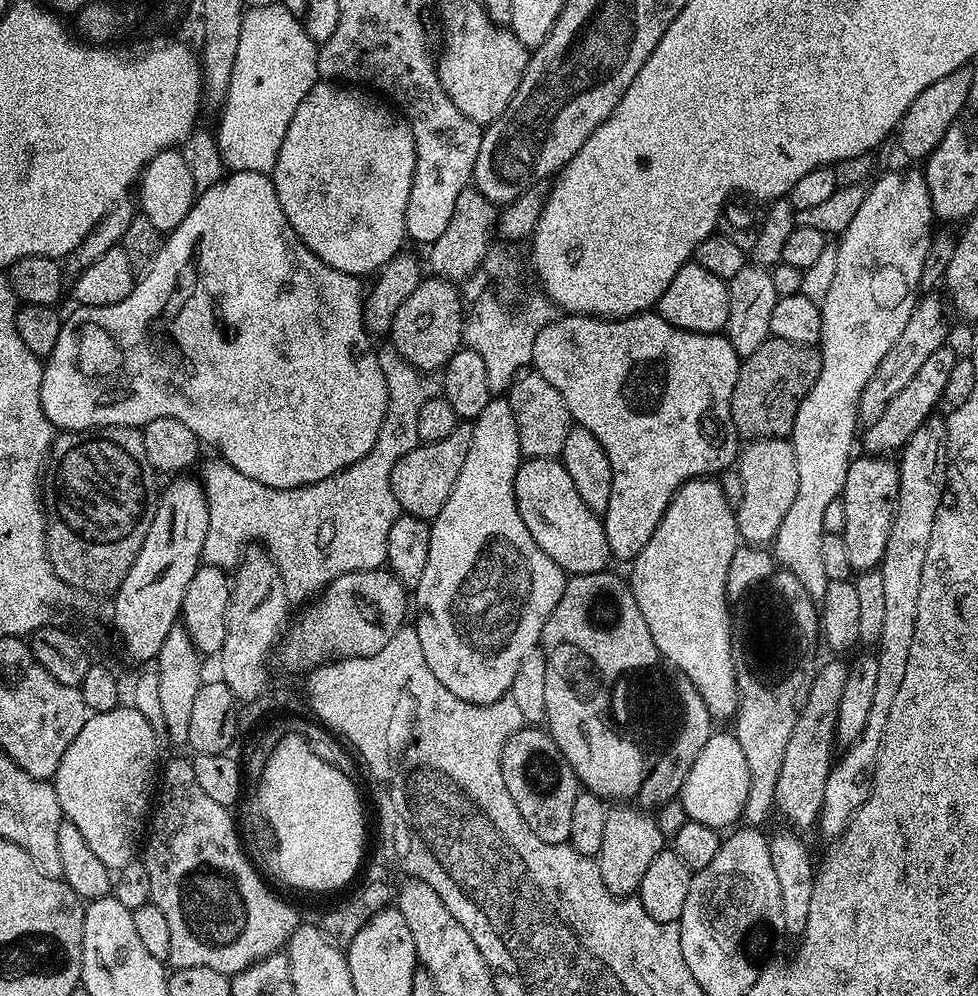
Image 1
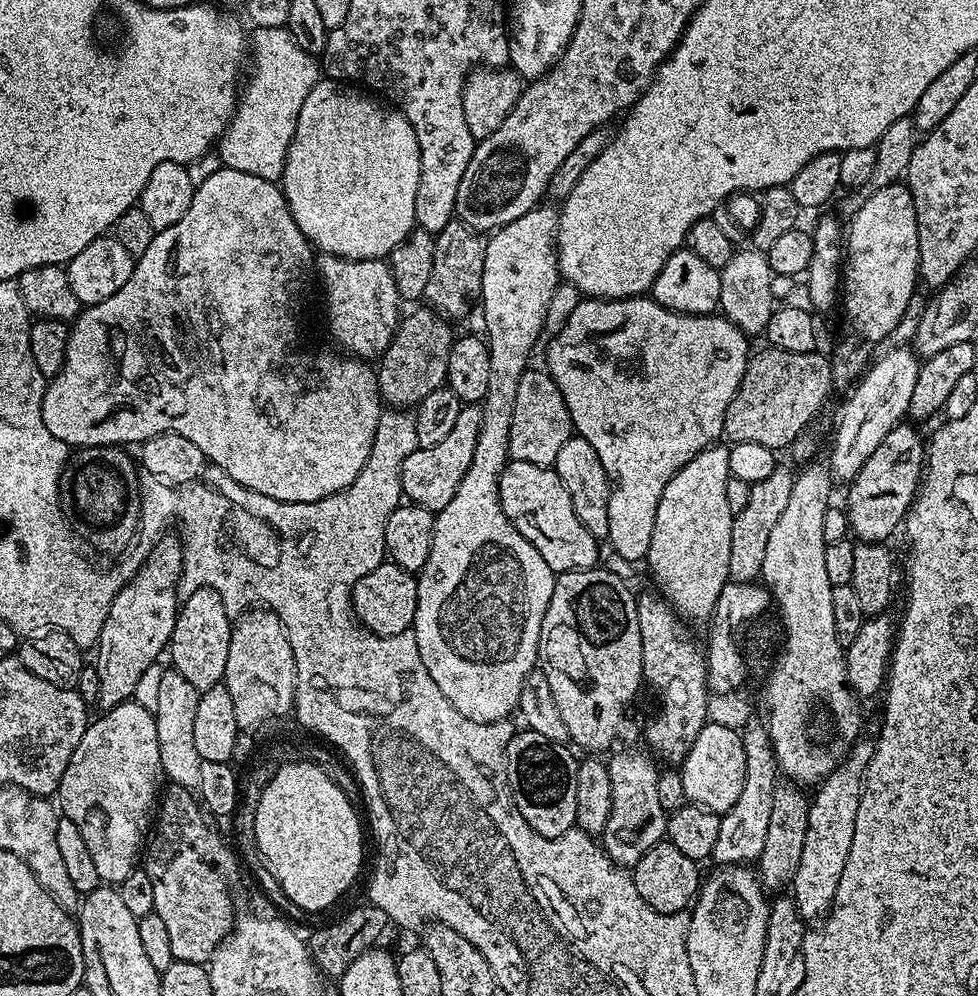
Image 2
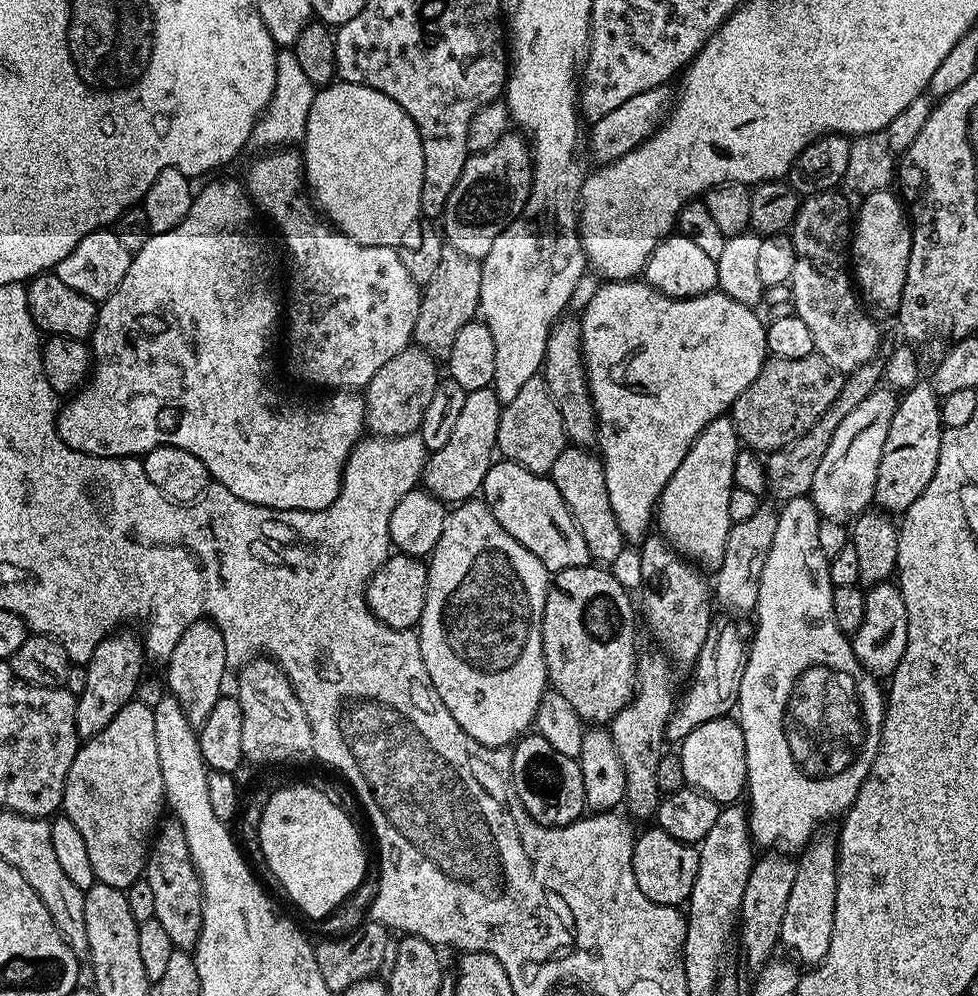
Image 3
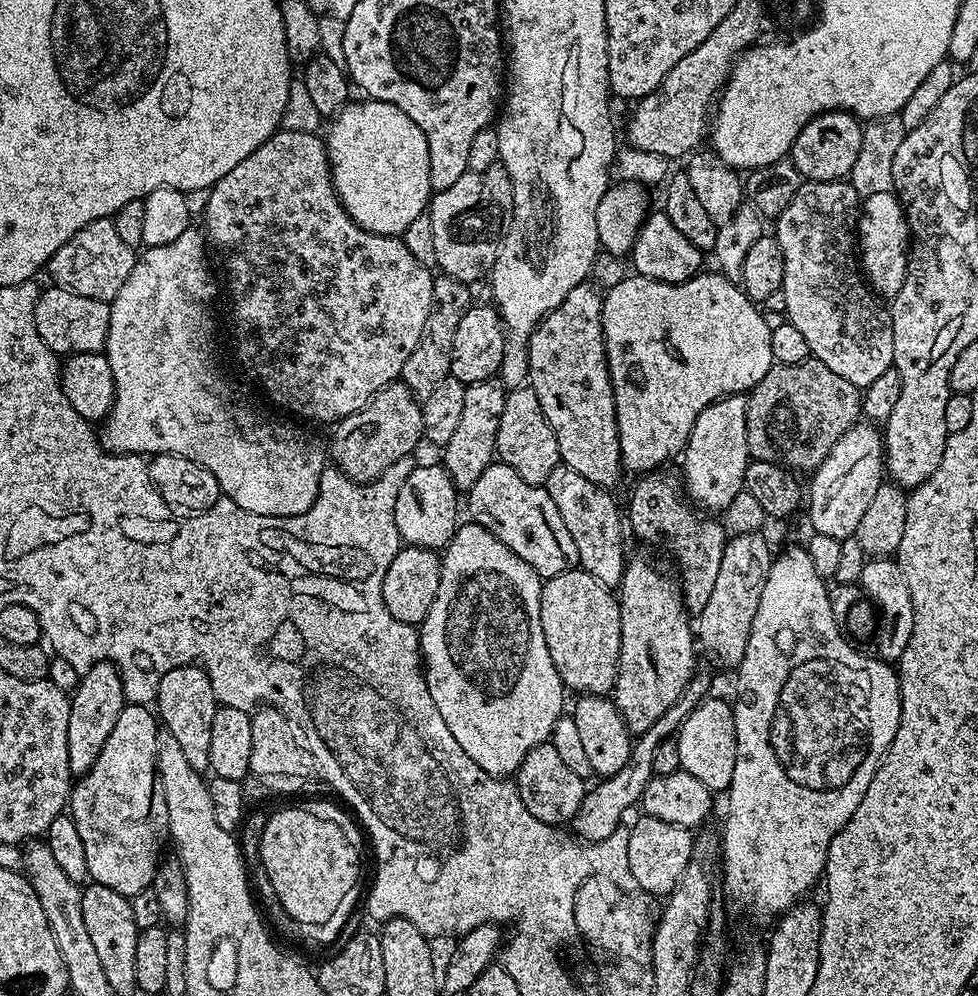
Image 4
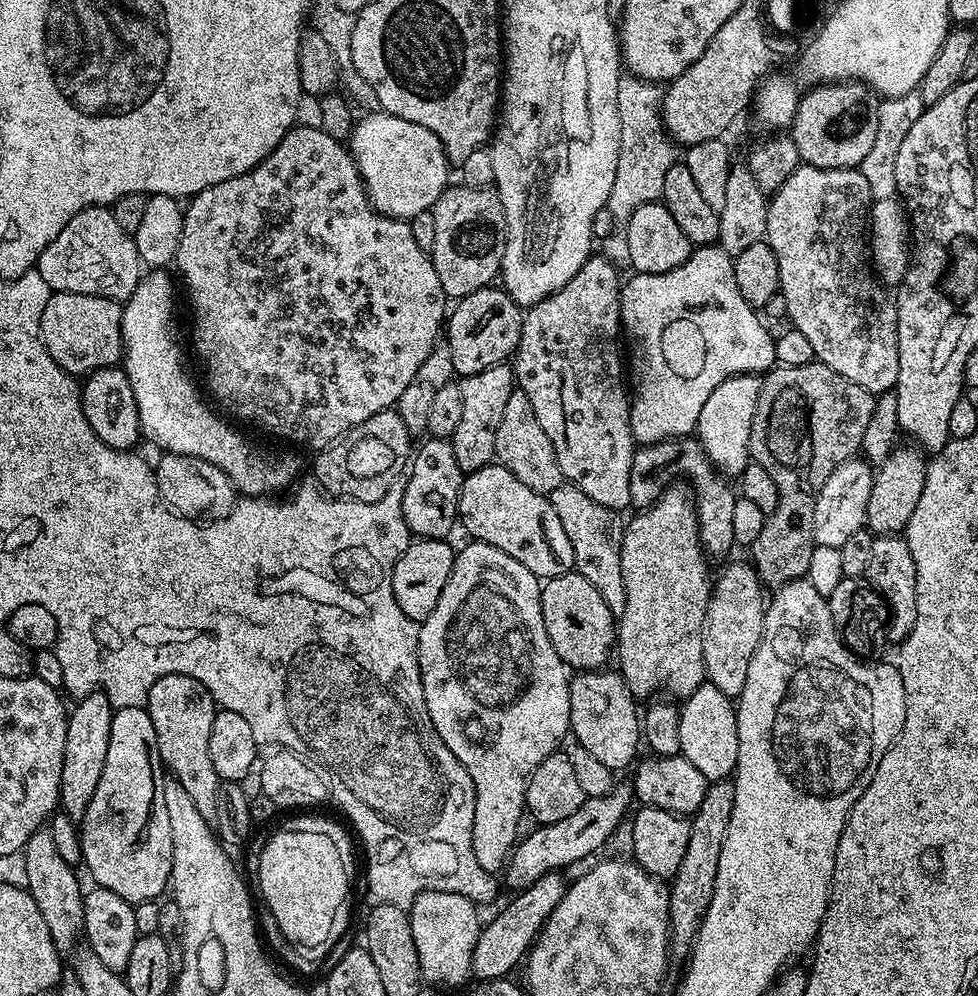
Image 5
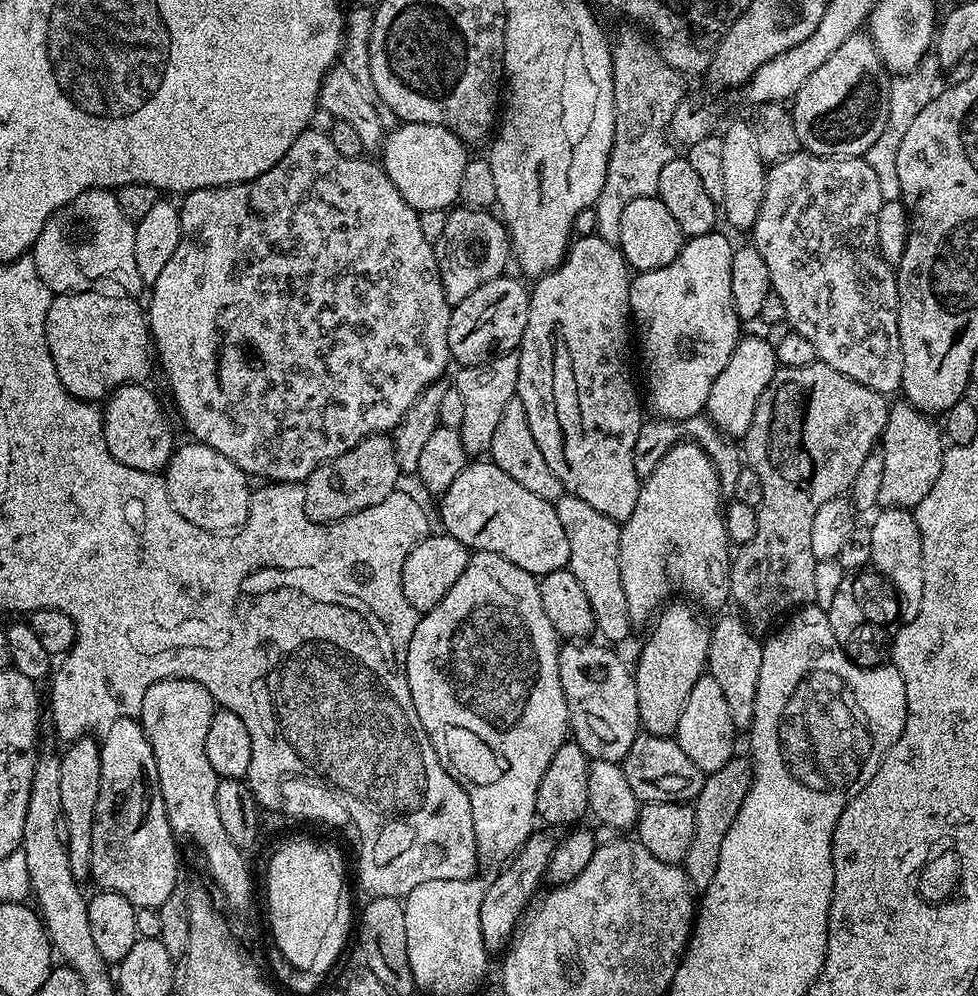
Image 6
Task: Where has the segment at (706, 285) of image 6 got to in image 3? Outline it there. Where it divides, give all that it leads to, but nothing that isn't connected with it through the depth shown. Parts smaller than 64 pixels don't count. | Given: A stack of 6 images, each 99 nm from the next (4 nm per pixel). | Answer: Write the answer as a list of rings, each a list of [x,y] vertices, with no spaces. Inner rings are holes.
[[[633,278],[631,280],[614,280],[611,282],[601,283],[600,289],[594,298],[591,299],[590,304],[586,306],[583,312],[579,313],[578,319],[580,322],[580,353],[584,355],[584,369],[588,375],[588,389],[592,395],[592,405],[596,411],[596,423],[598,425],[598,452],[604,462],[604,473],[606,474],[606,490],[610,494],[610,506],[614,506],[614,518],[618,518],[618,530],[624,535],[625,541],[635,542],[643,541],[644,537],[649,535],[651,526],[654,524],[654,513],[657,511],[660,495],[666,486],[666,482],[670,482],[670,478],[674,478],[674,470],[678,470],[678,466],[682,466],[682,458],[686,458],[686,454],[691,450],[692,444],[698,438],[698,434],[702,434],[702,430],[706,430],[706,426],[710,426],[710,422],[714,422],[719,416],[725,415],[731,409],[740,395],[746,390],[746,386],[750,386],[750,382],[754,382],[754,378],[758,378],[758,374],[762,370],[765,360],[769,359],[768,347],[766,346],[766,324],[762,319],[756,317],[757,309],[755,307],[743,304],[742,302],[734,302],[734,298],[730,298],[725,292],[714,291],[702,294],[698,298],[686,298],[685,300],[675,300],[666,294],[662,294],[657,288],[651,288],[647,282],[641,282],[639,279]]]

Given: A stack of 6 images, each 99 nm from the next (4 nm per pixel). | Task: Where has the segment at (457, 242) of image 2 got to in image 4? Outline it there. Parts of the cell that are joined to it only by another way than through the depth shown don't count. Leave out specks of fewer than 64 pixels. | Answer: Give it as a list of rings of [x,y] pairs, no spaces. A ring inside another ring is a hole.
[[[443,274],[433,279],[430,317],[427,318],[422,338],[414,348],[414,353],[406,358],[401,376],[401,381],[415,393],[417,399],[429,397],[434,387],[438,386],[444,377],[451,375],[450,360],[453,358],[454,335],[459,323],[462,322],[463,314],[472,306],[470,291],[472,290],[469,285],[460,280],[452,280]]]

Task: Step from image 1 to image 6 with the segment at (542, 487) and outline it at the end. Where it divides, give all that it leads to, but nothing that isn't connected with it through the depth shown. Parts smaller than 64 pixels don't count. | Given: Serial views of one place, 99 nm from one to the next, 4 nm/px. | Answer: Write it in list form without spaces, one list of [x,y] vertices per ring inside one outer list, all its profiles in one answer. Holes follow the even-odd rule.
[[[484,462],[465,464],[462,474],[439,497],[443,531],[472,552],[498,554],[537,578],[567,568],[570,542],[566,542],[566,530],[558,522],[555,503],[530,494],[510,474],[502,474],[496,464],[480,463]]]

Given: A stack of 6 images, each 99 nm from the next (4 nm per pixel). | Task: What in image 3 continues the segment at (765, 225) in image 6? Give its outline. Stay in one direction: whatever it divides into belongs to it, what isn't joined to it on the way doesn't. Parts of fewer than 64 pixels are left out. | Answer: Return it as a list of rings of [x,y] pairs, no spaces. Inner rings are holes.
[[[843,191],[819,192],[807,197],[796,212],[792,222],[790,235],[794,242],[794,274],[790,281],[792,286],[791,307],[802,322],[810,330],[816,347],[815,355],[826,358],[830,366],[837,368],[842,374],[852,373],[863,363],[874,359],[880,349],[880,328],[864,313],[865,305],[854,287],[854,276],[850,271],[850,245],[854,235],[854,208],[848,205],[849,197]]]

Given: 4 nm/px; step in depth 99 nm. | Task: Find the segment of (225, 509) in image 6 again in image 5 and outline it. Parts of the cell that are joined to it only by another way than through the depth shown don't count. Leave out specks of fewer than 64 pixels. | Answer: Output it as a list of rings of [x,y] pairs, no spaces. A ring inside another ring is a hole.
[[[170,452],[161,455],[160,461],[155,461],[156,485],[160,491],[160,499],[173,512],[197,522],[222,520],[232,513],[238,503],[238,493],[235,486],[210,462],[202,458],[194,458],[186,454]]]

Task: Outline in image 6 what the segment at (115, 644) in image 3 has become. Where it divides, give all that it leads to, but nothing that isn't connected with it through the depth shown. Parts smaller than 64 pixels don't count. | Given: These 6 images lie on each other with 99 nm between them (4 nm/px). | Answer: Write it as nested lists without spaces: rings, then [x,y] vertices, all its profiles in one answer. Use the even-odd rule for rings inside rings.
[[[85,734],[79,740],[73,740],[60,756],[62,775],[58,781],[62,793],[62,832],[66,837],[66,847],[70,860],[70,870],[78,882],[89,879],[92,870],[92,835],[96,821],[96,807],[98,806],[98,790],[102,778],[100,765],[100,746],[91,735]]]

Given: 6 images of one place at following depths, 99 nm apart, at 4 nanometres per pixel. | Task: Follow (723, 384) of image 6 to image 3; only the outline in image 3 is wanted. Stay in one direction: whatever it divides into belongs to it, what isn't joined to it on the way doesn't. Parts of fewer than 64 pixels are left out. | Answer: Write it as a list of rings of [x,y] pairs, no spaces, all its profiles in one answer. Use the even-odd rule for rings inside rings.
[[[731,415],[719,416],[717,420],[710,422],[710,426],[706,426],[706,430],[702,430],[702,434],[698,434],[698,438],[692,444],[686,458],[682,458],[682,466],[678,466],[678,470],[674,470],[674,478],[670,478],[670,482],[666,482],[660,495],[659,535],[663,536],[685,560],[704,570],[719,568],[724,557],[726,538],[733,526],[730,518],[730,494],[734,487],[732,479],[736,476],[736,455],[739,452],[742,452],[742,445],[736,436]]]

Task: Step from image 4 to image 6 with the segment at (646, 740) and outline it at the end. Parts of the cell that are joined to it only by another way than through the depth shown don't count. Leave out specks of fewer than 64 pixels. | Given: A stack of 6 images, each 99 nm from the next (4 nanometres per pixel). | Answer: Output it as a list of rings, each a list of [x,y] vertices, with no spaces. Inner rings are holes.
[[[533,831],[532,836],[527,839],[516,855],[495,875],[497,877],[492,882],[490,880],[485,887],[480,908],[480,926],[485,948],[490,954],[495,954],[500,949],[503,951],[507,947],[508,938],[511,934],[513,937],[520,914],[527,906],[540,880],[542,882],[547,873],[548,859],[552,854],[554,840],[540,831]]]

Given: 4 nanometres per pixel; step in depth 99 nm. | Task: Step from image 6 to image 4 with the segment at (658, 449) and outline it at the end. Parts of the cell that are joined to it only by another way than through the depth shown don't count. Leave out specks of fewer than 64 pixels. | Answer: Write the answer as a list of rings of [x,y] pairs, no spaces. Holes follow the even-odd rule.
[[[668,471],[646,472],[637,479],[640,481],[633,486],[632,493],[628,496],[628,508],[626,504],[626,524],[631,535],[633,532],[638,539],[645,540],[646,543],[653,544],[656,548],[665,548],[672,555],[672,560],[676,563],[677,570],[680,571],[678,583],[684,606],[689,613],[698,614],[702,606],[706,606],[710,593],[714,591],[718,569],[722,566],[722,554],[726,550],[730,536],[723,523],[715,515],[705,514],[693,507],[685,493],[681,477],[677,473],[675,476],[674,473]]]

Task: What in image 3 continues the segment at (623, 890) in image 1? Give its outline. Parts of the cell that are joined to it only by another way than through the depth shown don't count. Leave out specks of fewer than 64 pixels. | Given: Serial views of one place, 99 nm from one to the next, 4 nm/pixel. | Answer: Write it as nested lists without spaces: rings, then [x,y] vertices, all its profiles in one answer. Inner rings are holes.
[[[653,650],[645,656],[643,653],[636,662],[636,691],[632,694],[632,701],[610,722],[614,750],[618,750],[618,758],[622,758],[626,774],[624,804],[628,808],[627,815],[637,816],[640,820],[647,816],[648,819],[655,817],[656,808],[662,799],[660,788],[654,782],[654,770],[658,770],[658,762],[665,751],[664,727],[667,726],[674,707],[672,671],[673,665],[663,652]]]

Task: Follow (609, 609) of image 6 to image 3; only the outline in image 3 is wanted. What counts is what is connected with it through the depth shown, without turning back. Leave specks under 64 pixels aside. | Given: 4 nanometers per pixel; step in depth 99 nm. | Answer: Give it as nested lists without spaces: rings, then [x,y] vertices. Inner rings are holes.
[[[566,446],[550,473],[554,486],[558,486],[558,494],[562,494],[562,502],[570,510],[578,530],[586,542],[586,550],[593,561],[604,566],[612,563],[624,552],[626,541],[618,530],[618,518],[614,518],[614,506],[610,506],[610,494],[606,490],[606,474],[604,462],[599,455],[591,456],[589,449],[584,446]]]

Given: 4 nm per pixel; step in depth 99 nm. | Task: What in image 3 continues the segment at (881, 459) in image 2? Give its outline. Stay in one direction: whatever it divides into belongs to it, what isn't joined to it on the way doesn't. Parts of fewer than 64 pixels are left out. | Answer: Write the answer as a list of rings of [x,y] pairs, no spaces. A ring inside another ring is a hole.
[[[918,382],[899,397],[896,413],[890,422],[890,434],[886,434],[886,446],[882,446],[882,462],[878,462],[874,497],[877,509],[888,514],[903,514],[922,490],[928,488],[930,478],[934,478],[942,431],[940,401],[941,397],[928,382]]]

